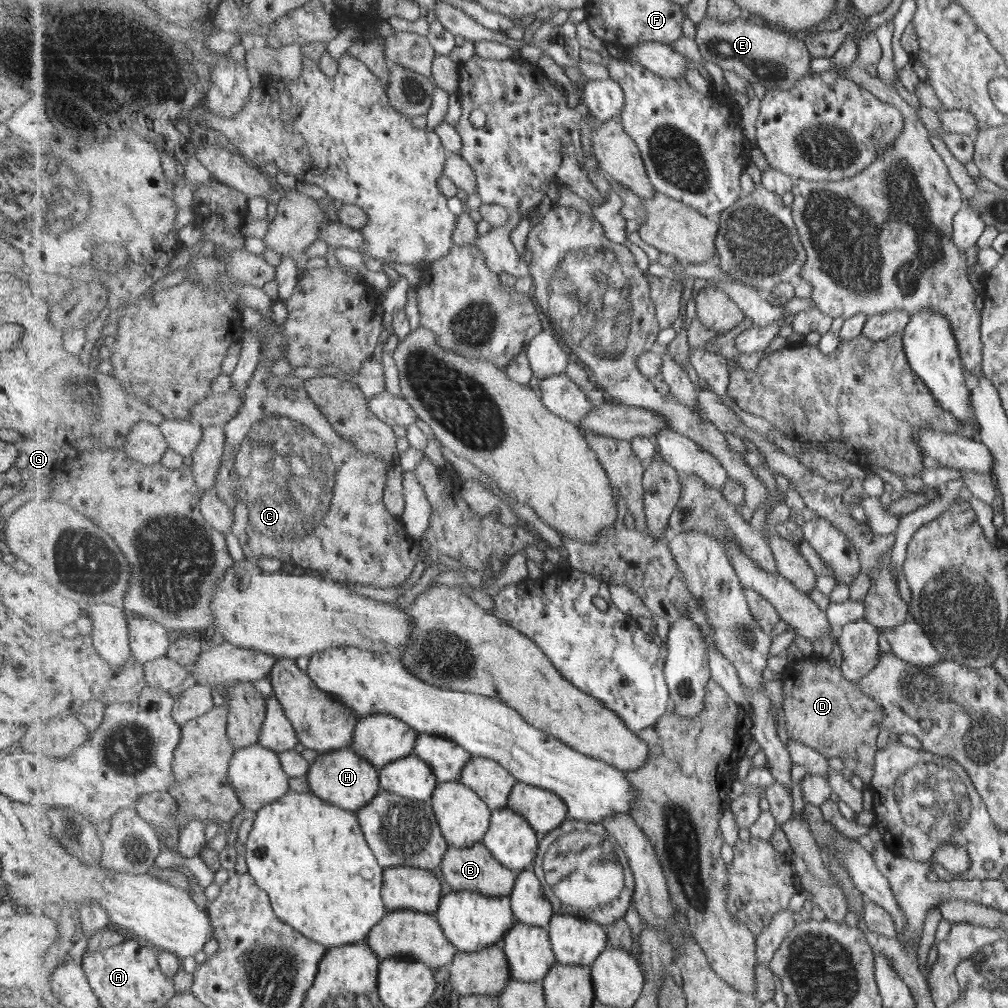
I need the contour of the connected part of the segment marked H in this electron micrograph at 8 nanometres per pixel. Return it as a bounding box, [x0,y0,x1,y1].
[307,747,381,812]

